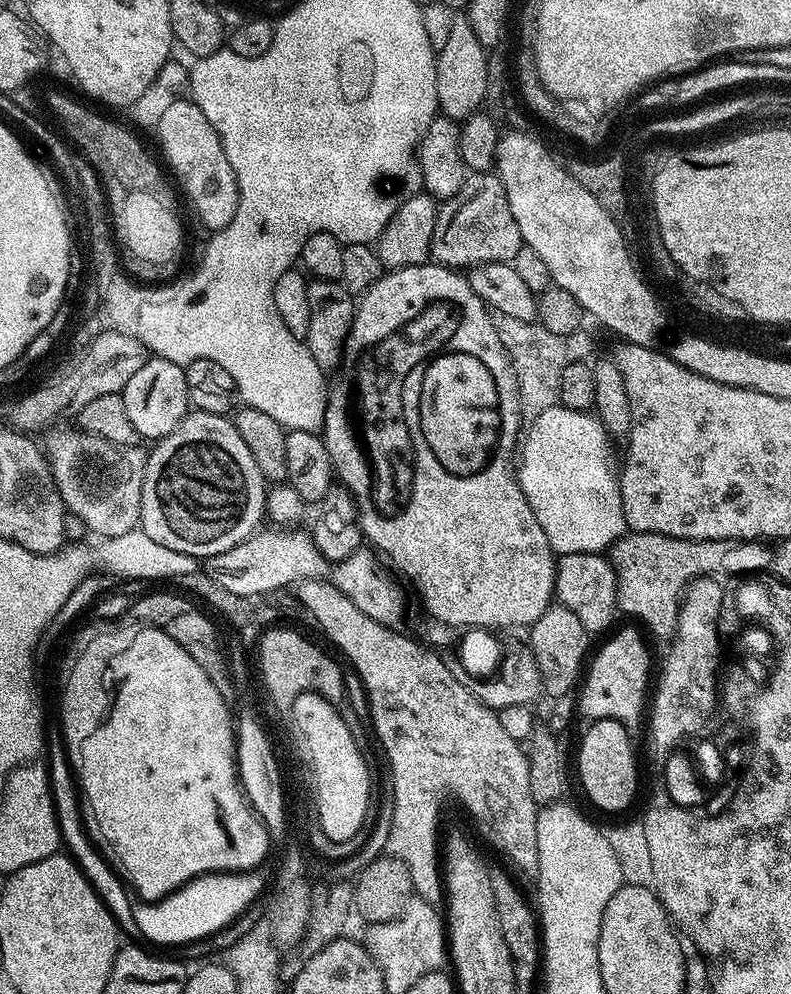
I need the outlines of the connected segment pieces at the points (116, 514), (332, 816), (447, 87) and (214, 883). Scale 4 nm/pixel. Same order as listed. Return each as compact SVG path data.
M68 426L53 427L47 433L48 441L43 441L42 448L64 499L65 509L82 518L87 531L97 532L100 538L137 531L144 467L148 461L145 449L115 444L101 436L89 436L76 426L64 427Z
M303 692L294 698L291 727L300 735L299 743L306 743L316 760L317 780L320 781L316 802L323 834L334 843L353 840L365 827L367 803L373 789L364 755L354 742L354 734L350 734L350 726L342 722L337 705L316 692Z
M457 14L446 46L436 53L436 77L438 78L439 111L450 119L463 122L481 111L486 94L487 60L483 57L482 42L474 34L474 26L467 15Z
M258 870L249 873L204 873L168 896L156 901L137 903L132 913L135 922L138 923L140 936L156 944L175 946L202 940L216 933L236 920L265 893L266 880L261 874Z

